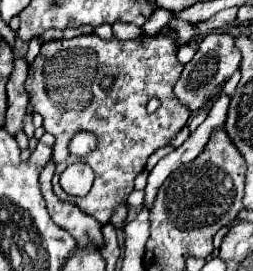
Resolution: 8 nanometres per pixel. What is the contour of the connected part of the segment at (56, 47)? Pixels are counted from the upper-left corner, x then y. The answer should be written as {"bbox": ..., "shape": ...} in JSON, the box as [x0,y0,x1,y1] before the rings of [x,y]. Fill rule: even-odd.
{"bbox":[25,35,191,225],"shape":[[[79,35],[41,45],[39,55],[29,65],[25,89],[29,103],[43,117],[43,129],[57,139],[53,147],[53,161],[57,163],[53,191],[61,201],[77,205],[101,225],[111,221],[117,207],[133,191],[133,181],[145,169],[149,155],[169,145],[191,115],[173,95],[177,77],[177,45],[167,35],[145,35],[145,43],[141,39],[105,41],[97,35]],[[105,75],[113,77],[111,89],[101,87]],[[151,97],[161,99],[161,107],[153,115],[145,109]],[[77,131],[93,131],[99,137],[97,149],[87,157],[71,157],[67,151],[67,143]],[[79,161],[95,171],[93,187],[85,197],[73,197],[59,185],[59,175]]]}

